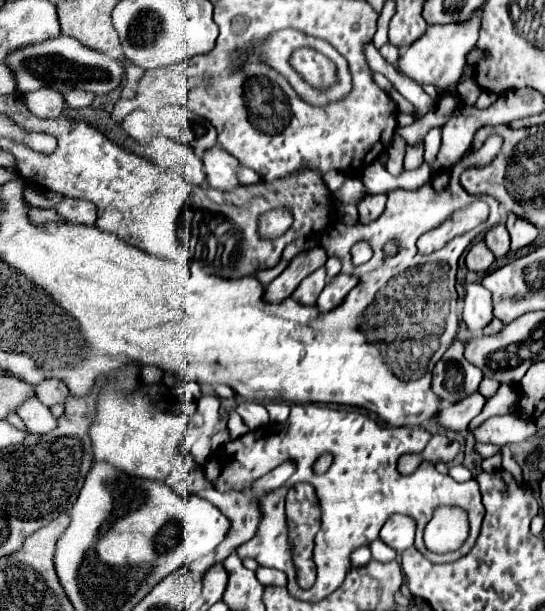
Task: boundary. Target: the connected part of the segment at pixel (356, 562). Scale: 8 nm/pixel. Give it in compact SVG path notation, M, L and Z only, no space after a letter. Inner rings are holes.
M358 547L354 553L352 553L352 567L360 567L360 565L366 565L370 561L370 549L368 547Z

